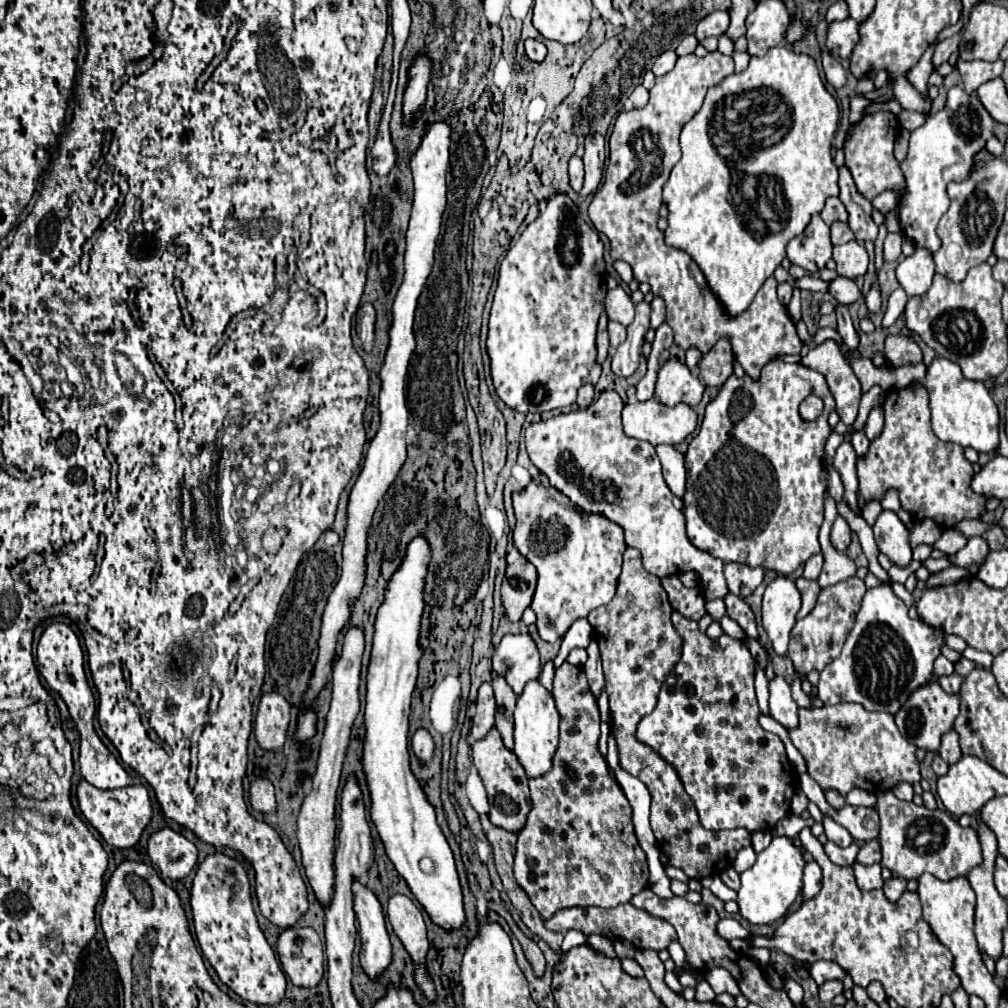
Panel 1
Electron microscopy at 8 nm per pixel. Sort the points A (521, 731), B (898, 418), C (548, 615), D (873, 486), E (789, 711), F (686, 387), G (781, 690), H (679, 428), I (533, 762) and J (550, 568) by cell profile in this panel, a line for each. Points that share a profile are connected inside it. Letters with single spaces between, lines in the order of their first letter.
A I
B D
C J
E G
F
H

